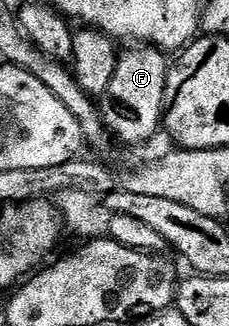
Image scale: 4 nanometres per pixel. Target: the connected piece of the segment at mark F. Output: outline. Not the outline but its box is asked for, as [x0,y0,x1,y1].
[100,47,168,147]

